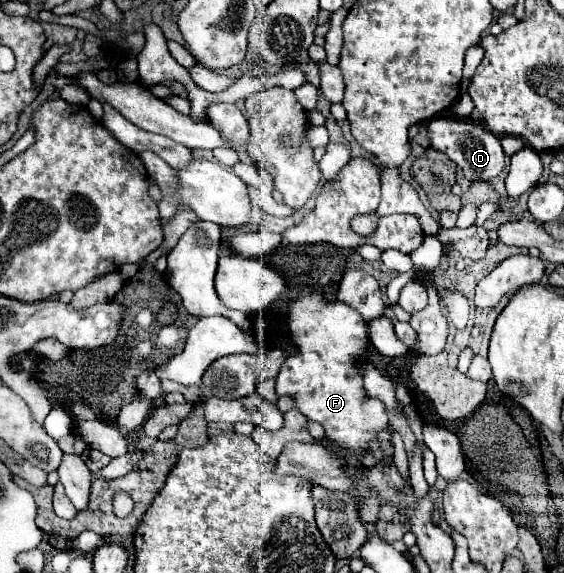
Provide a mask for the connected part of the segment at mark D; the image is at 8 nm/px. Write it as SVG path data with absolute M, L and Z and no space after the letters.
M432 119L428 125L428 135L430 135L430 145L442 153L446 153L450 157L450 161L454 161L462 175L468 181L474 183L488 183L490 179L498 177L504 169L504 161L506 155L500 147L500 139L492 133L488 133L482 125L472 123L472 121L464 121L464 119Z

